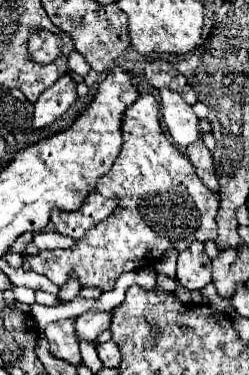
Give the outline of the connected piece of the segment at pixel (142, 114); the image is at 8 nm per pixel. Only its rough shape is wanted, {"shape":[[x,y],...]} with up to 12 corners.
{"shape":[[126,108],[98,190],[118,208],[32,272],[110,292],[122,272],[216,240],[218,194],[160,126]]}

